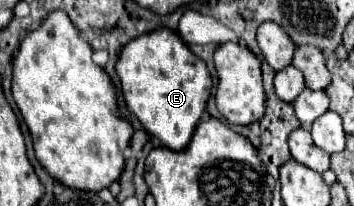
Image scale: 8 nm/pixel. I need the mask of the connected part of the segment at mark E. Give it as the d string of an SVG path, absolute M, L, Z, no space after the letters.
M157 28L123 46L115 72L121 80L125 104L139 118L143 128L163 146L183 150L191 140L213 86L205 62L197 58L173 30Z

